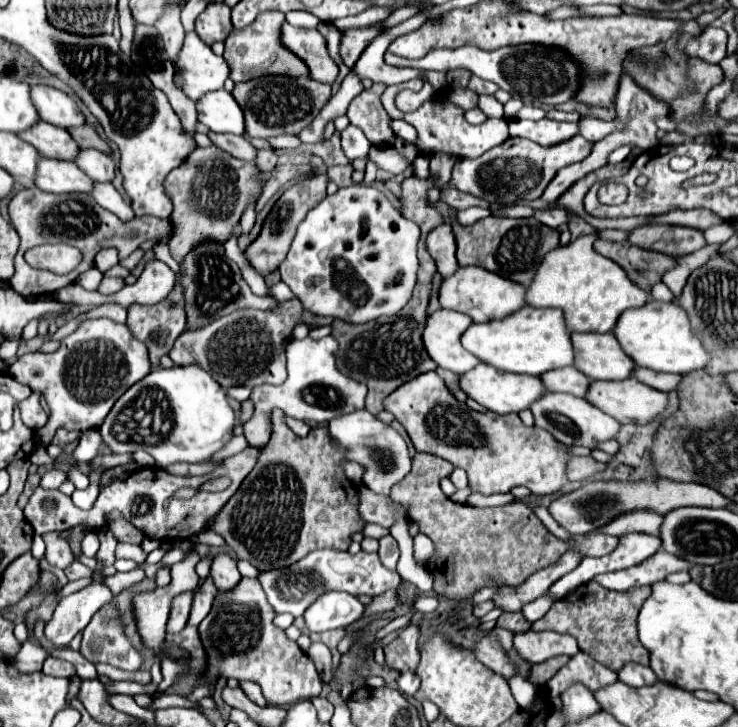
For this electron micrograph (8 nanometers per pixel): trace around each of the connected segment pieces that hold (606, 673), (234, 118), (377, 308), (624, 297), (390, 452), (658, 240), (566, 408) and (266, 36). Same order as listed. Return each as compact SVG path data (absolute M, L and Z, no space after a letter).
M578 653L570 659L568 665L564 665L548 683L546 683L546 691L548 697L554 699L558 695L564 693L564 689L568 689L570 685L586 685L592 693L596 693L600 687L612 685L618 681L618 675L614 671L610 671L608 667L600 665L598 661L594 661L590 655L586 653Z
M220 89L214 93L206 93L198 103L198 119L214 133L232 133L246 135L244 111L232 97L232 93Z
M350 185L350 187L342 187L338 189L334 195L328 195L322 203L318 203L308 215L306 219L298 225L298 231L296 231L296 237L292 241L292 247L284 259L284 263L280 265L280 275L282 275L282 281L294 291L294 295L304 303L304 309L316 313L316 315L326 315L326 317L334 317L334 319L344 319L344 321L350 321L350 323L368 323L376 317L382 317L382 315L392 315L392 313L398 313L406 301L410 299L412 295L412 289L416 285L416 271L418 271L418 257L416 257L416 251L418 251L418 241L420 241L420 227L402 217L398 209L392 207L392 203L384 197L382 191L374 189L374 187L366 187L366 185Z
M596 233L578 237L574 243L550 251L538 267L536 279L528 287L528 305L562 309L572 333L614 331L618 317L626 309L642 307L650 299L650 293L646 289L640 289L638 285L632 285L632 281L628 281L628 275L624 273L624 269L620 269L620 265L608 261L606 257L600 257L594 251L592 243L596 239Z
M366 409L332 419L328 425L328 433L330 433L330 439L344 451L344 457L348 461L354 461L364 467L362 481L374 493L388 497L392 487L398 481L402 481L402 477L410 471L412 459L410 459L408 445L402 439L402 435L394 427L390 427L388 423L380 421L376 415L368 413Z
M646 225L638 227L628 233L628 239L632 245L658 251L670 257L680 257L694 253L702 247L706 247L704 233L690 227L678 227L678 225Z
M548 391L544 397L540 397L536 401L536 405L530 407L530 411L534 413L536 427L546 429L564 445L580 445L580 447L596 449L602 441L614 439L616 433L620 431L620 423L614 417L596 409L586 399L580 399L580 397L574 397L568 393L550 393Z
M266 11L258 15L258 19L244 27L244 29L234 29L228 39L226 39L226 51L224 59L230 65L230 79L236 83L258 79L264 75L288 75L288 77L310 77L308 67L300 57L294 57L292 51L286 49L282 43L282 25L284 25L284 15L278 11Z

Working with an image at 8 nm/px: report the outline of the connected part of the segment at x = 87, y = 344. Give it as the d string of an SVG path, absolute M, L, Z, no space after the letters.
M90 319L84 321L70 337L62 339L62 347L56 353L26 353L18 357L10 367L8 373L28 385L34 391L40 391L42 397L48 401L52 409L52 423L70 431L86 431L86 429L98 429L104 423L104 417L110 413L112 405L140 379L144 379L150 373L150 361L148 351L144 343L136 341L126 325L118 325L112 319Z

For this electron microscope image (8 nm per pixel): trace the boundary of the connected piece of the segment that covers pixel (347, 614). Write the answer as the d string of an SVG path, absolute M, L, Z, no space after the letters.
M340 591L322 593L304 613L310 631L328 631L336 627L350 627L364 617L366 607L352 595Z

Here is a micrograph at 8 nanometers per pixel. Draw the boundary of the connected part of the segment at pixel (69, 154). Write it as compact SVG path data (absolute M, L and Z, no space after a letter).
M36 123L32 129L20 133L20 137L36 147L36 151L42 157L48 159L60 159L60 161L74 161L76 153L80 153L78 143L72 139L72 135L56 125L50 123Z

